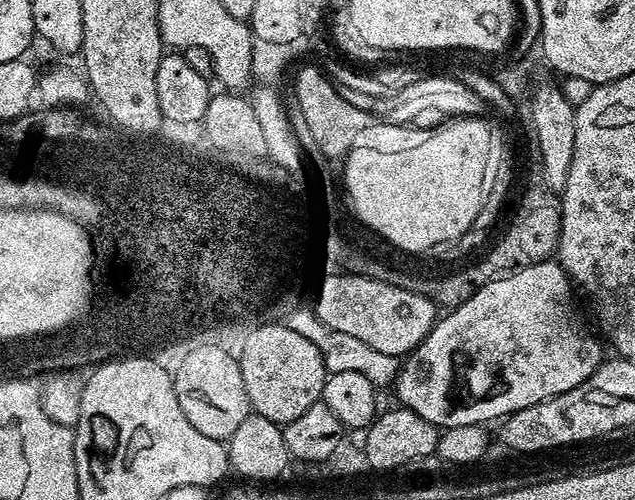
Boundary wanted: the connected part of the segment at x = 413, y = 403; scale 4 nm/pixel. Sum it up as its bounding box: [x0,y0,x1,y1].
[395,259,603,429]

